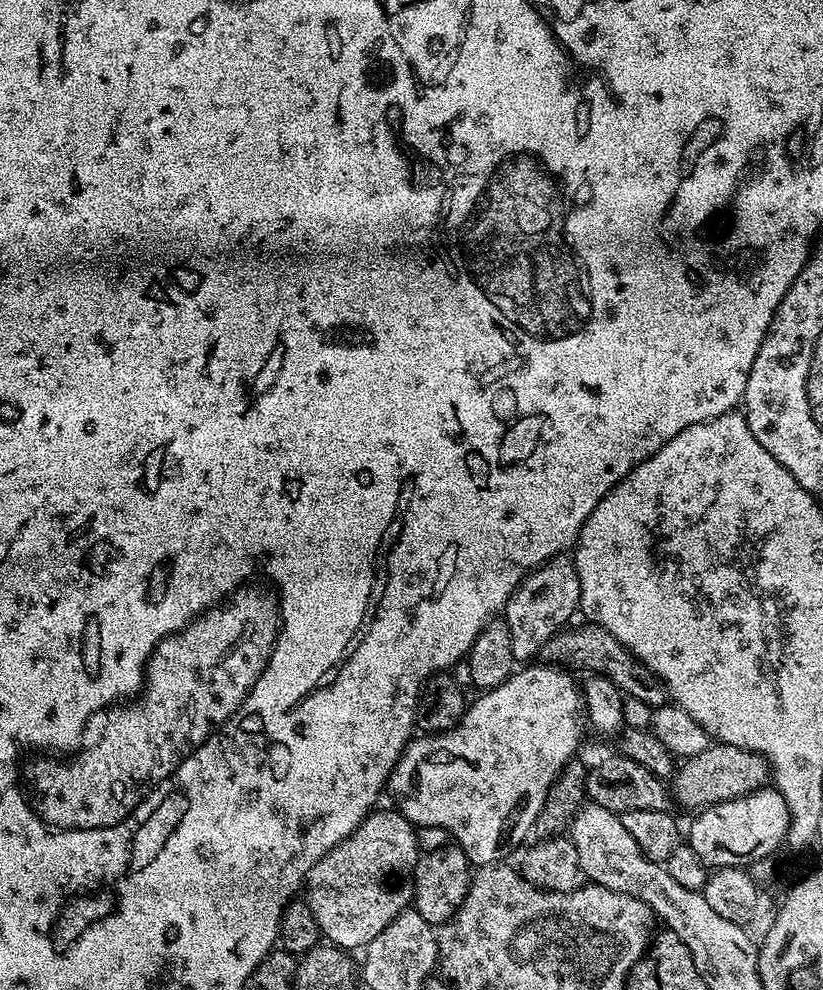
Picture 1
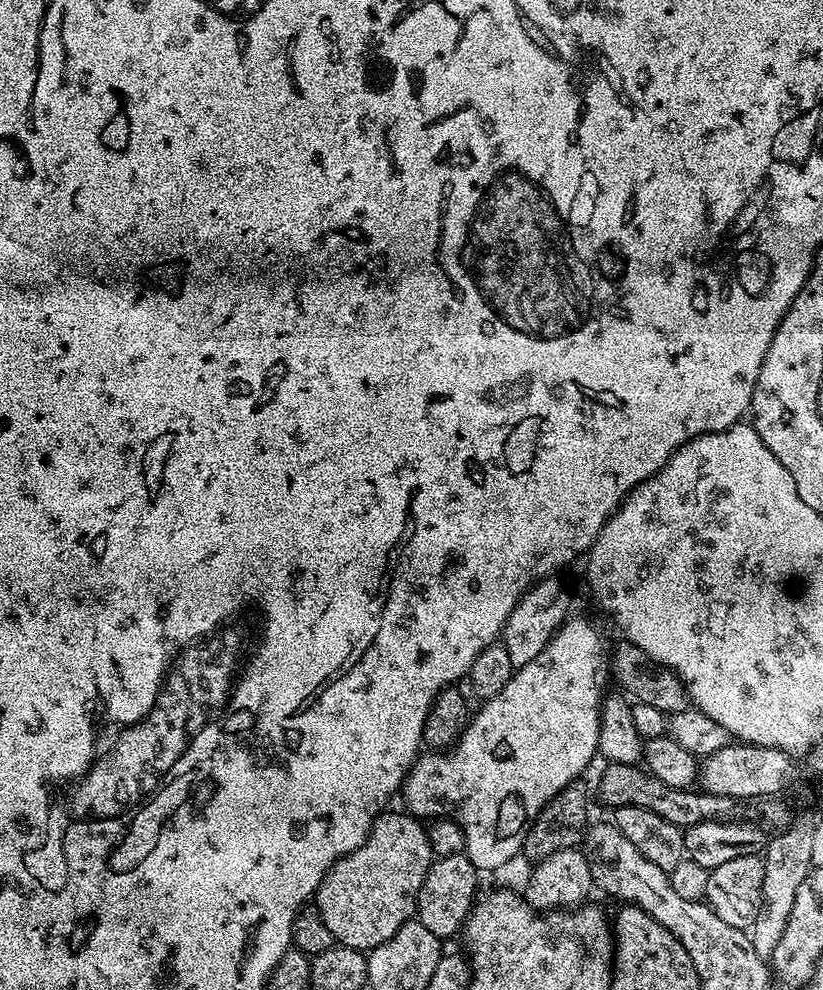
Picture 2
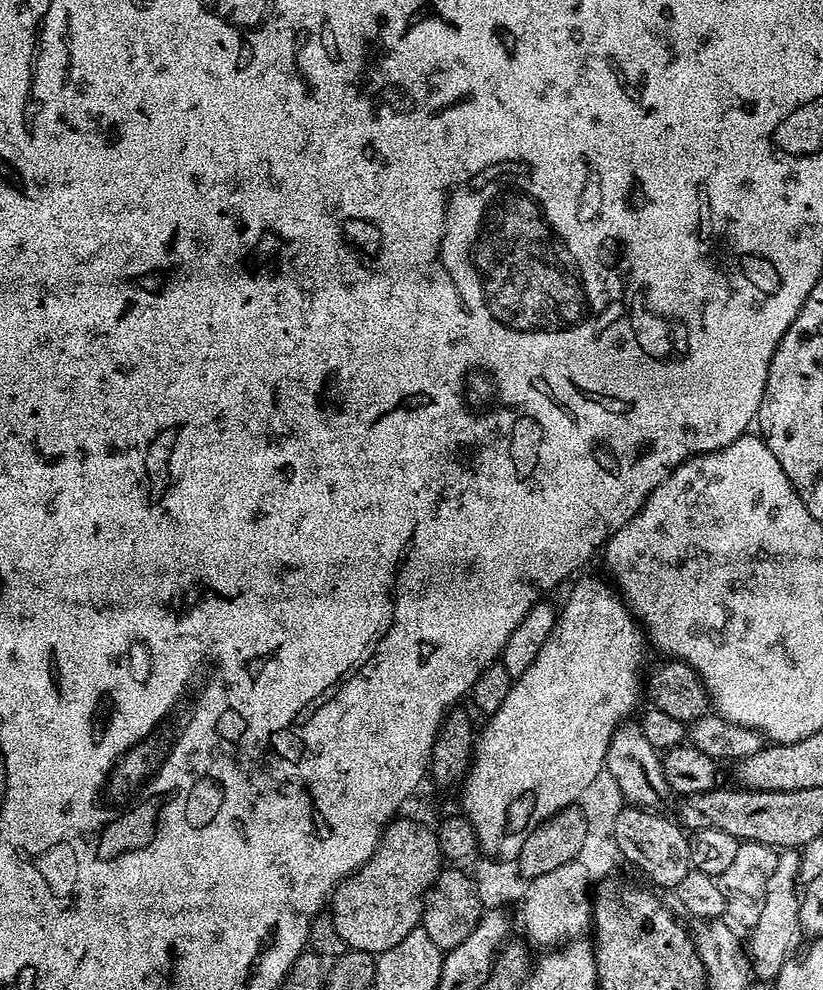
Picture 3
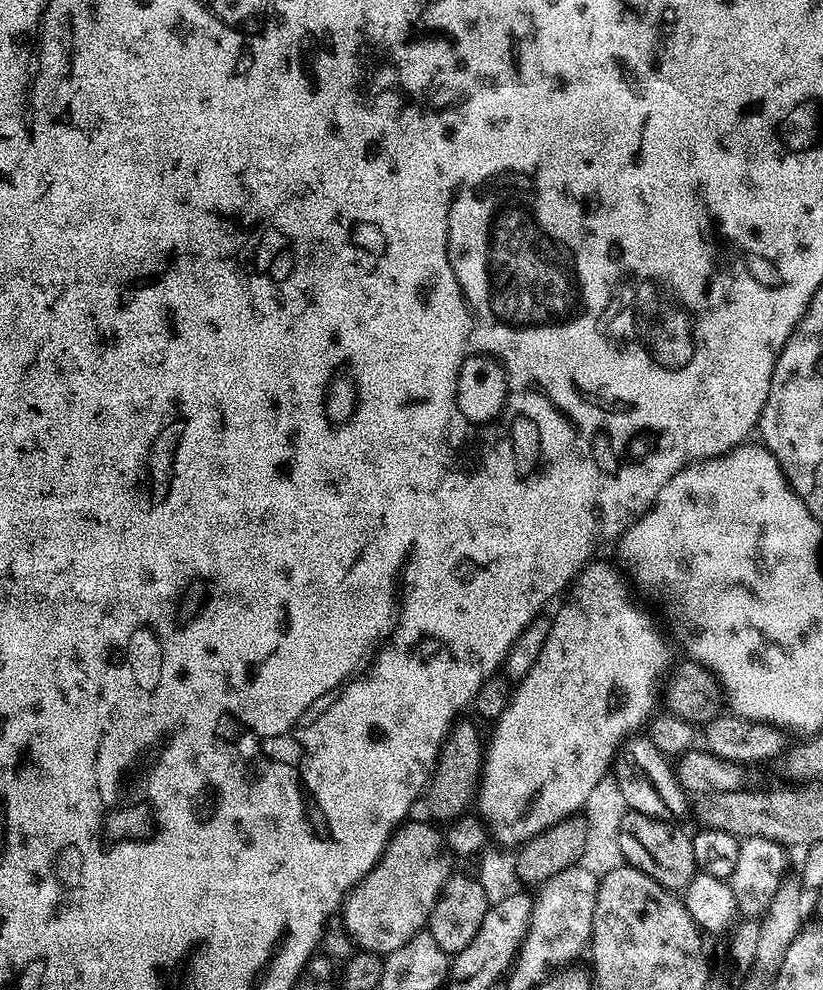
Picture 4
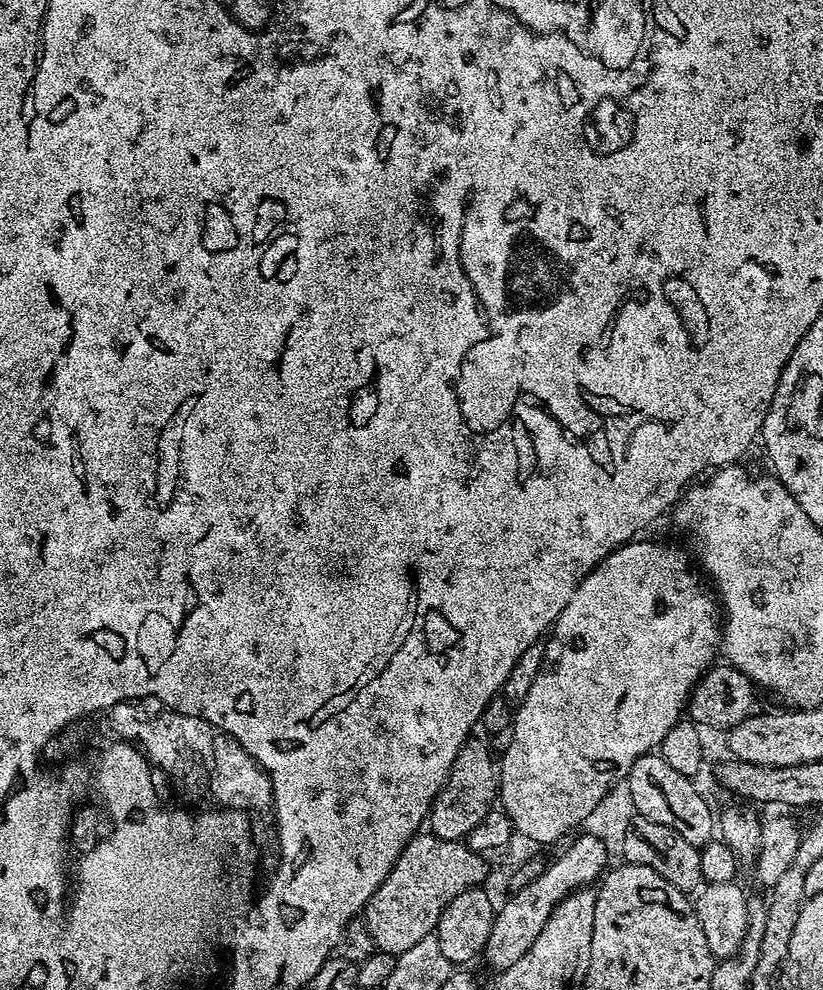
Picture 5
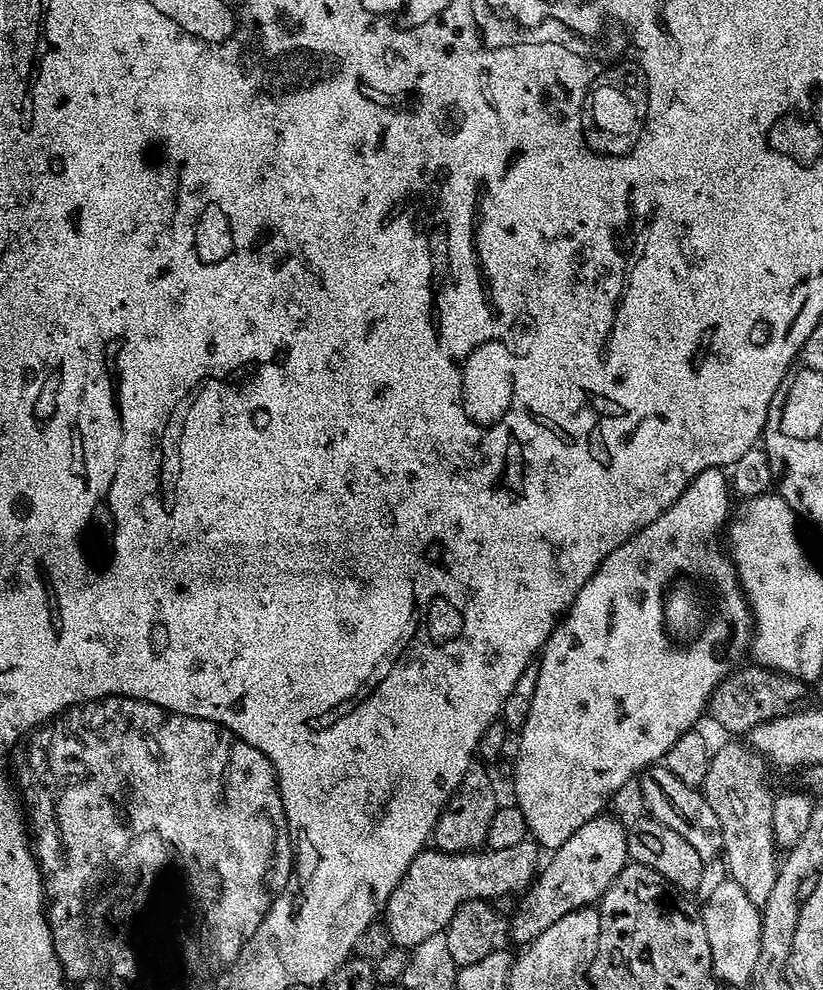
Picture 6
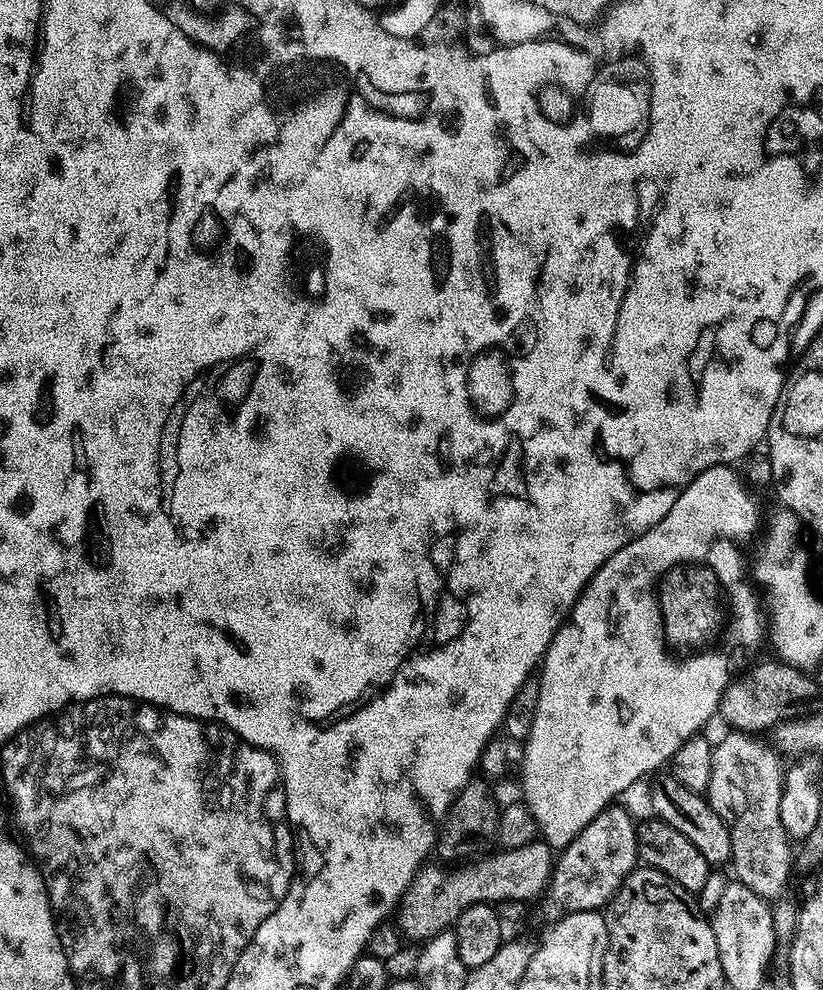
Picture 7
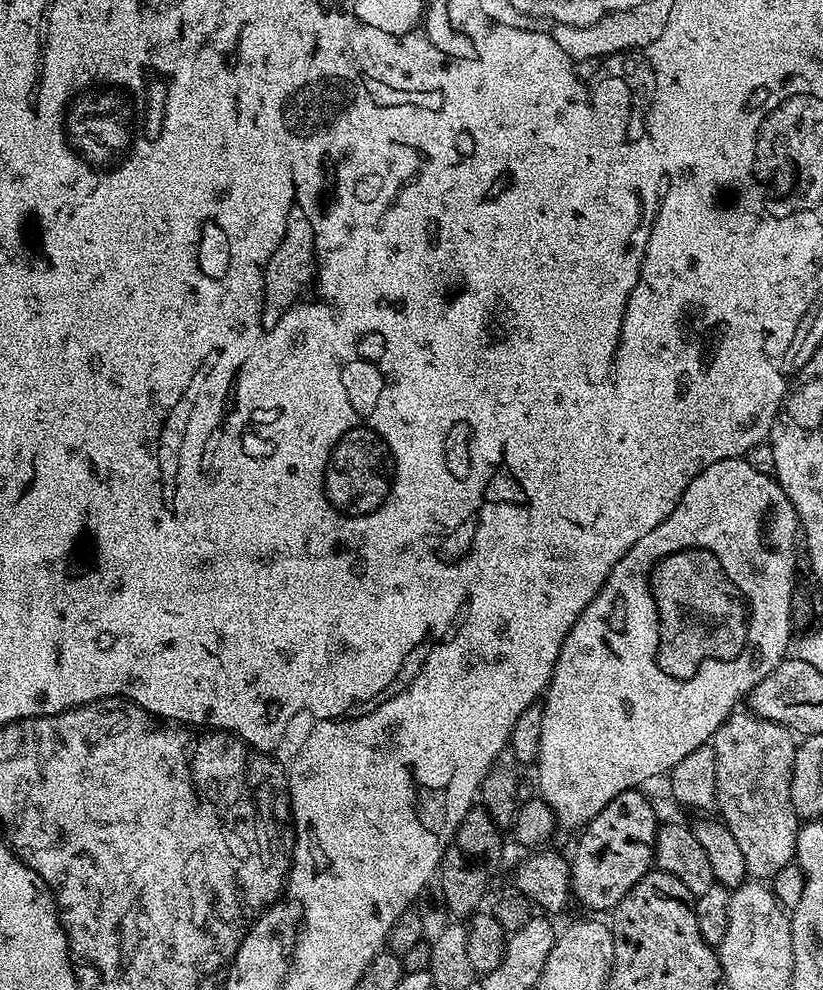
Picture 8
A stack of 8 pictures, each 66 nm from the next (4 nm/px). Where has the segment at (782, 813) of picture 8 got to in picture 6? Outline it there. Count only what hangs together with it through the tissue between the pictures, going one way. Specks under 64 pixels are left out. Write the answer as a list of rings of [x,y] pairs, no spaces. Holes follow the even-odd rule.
[[[747,743],[724,744],[720,749],[715,749],[702,783],[702,791],[706,802],[710,802],[714,814],[718,814],[718,822],[722,822],[724,831],[724,851],[726,863],[730,869],[731,879],[737,880],[746,890],[746,894],[758,906],[763,906],[766,898],[770,898],[770,889],[774,887],[774,880],[778,871],[778,845],[776,835],[772,833],[772,819],[774,810],[772,802],[774,792],[768,789],[769,765],[764,757],[759,756],[754,749],[748,747]]]

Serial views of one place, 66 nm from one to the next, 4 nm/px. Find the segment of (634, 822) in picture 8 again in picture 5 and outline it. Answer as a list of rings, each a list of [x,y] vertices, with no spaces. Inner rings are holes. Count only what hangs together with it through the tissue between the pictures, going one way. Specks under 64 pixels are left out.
[[[581,835],[552,865],[548,864],[536,880],[517,892],[512,892],[501,908],[499,905],[492,918],[490,938],[482,953],[482,960],[493,968],[493,973],[499,974],[514,966],[514,962],[518,962],[518,958],[522,958],[522,954],[526,954],[530,946],[534,946],[538,934],[542,934],[542,926],[546,926],[550,914],[564,901],[564,897],[577,888],[595,885],[603,877],[609,863],[607,860],[610,860],[608,849],[598,837]]]

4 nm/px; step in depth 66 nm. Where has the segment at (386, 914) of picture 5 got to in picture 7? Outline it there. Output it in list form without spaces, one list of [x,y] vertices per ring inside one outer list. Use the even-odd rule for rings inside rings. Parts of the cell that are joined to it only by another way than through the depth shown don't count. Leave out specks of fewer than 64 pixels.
[[[535,838],[530,843],[517,848],[496,850],[469,866],[462,866],[460,870],[447,872],[444,868],[425,866],[417,872],[404,898],[398,905],[398,927],[405,937],[412,942],[423,942],[440,932],[447,932],[455,925],[457,918],[465,912],[471,904],[491,904],[496,906],[504,900],[520,900],[531,902],[535,896],[543,897],[552,879],[554,869],[554,850],[543,839]]]

